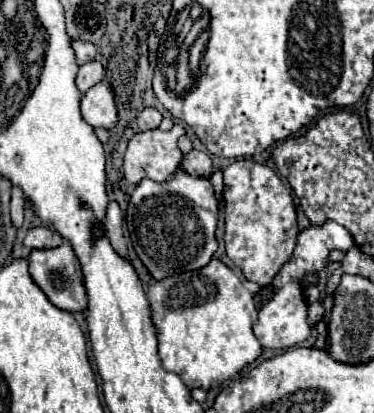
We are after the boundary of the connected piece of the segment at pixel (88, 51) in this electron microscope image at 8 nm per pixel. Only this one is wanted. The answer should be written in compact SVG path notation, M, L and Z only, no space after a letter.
M71 40L71 46L75 50L75 56L77 56L79 64L87 64L87 62L91 62L97 56L97 48L91 46L89 42L75 42L75 40Z

